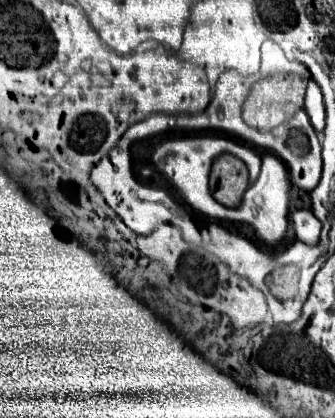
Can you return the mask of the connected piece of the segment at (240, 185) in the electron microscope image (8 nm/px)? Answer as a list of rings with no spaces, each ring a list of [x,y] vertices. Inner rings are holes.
[[[222,154],[214,160],[212,172],[210,172],[210,192],[212,196],[230,208],[240,206],[242,196],[248,188],[248,168],[246,164],[232,156]]]

